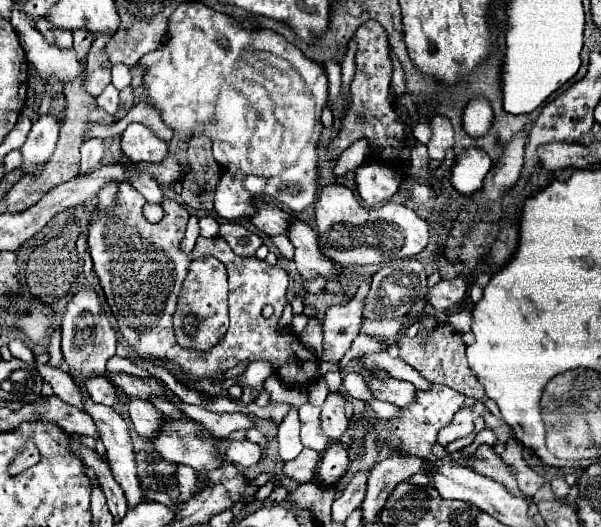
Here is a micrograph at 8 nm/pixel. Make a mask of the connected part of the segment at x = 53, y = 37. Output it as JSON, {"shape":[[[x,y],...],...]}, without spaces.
{"shape":[[[40,17],[36,21],[36,29],[44,35],[44,39],[48,39],[48,43],[58,45],[60,49],[72,49],[72,33],[70,31],[50,27],[50,23],[44,17]]]}

